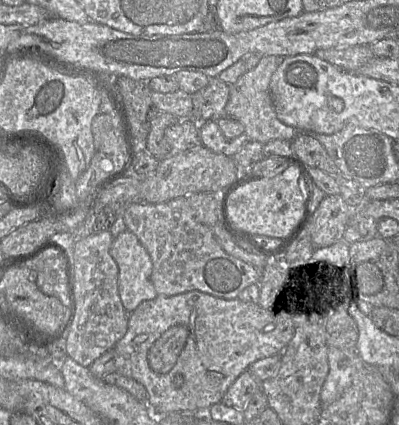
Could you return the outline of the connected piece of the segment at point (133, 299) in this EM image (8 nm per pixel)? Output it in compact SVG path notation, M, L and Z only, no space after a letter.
M126 229L114 238L110 254L118 265L118 290L125 310L130 314L142 302L157 297L151 281L153 264L137 236Z

